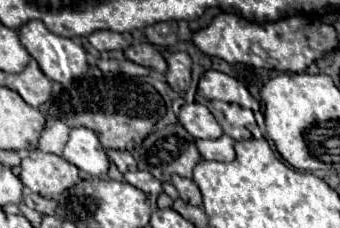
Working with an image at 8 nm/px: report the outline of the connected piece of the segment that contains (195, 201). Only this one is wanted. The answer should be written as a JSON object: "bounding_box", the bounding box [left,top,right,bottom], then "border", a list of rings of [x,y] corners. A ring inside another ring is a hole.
{"bounding_box":[171,176,201,206],"border":[[[173,176],[171,182],[179,190],[179,196],[183,200],[187,200],[193,206],[201,206],[201,192],[199,192],[199,188],[197,188],[197,184],[193,180],[187,180],[187,178],[181,178],[181,176]]]}

